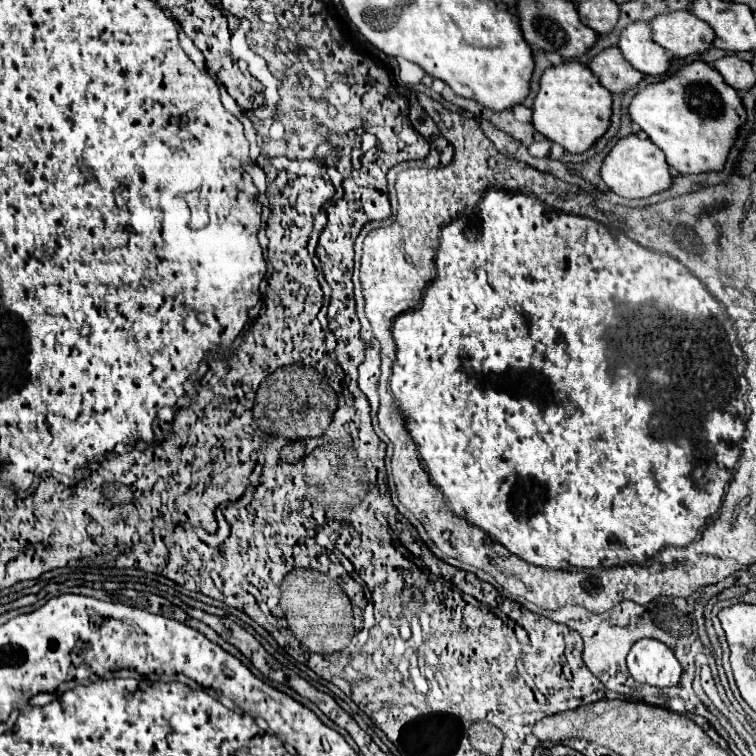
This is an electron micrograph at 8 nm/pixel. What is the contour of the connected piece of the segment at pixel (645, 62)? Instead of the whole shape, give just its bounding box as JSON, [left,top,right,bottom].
[618,22,670,76]

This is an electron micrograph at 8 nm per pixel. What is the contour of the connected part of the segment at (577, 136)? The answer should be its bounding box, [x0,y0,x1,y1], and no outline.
[534,60,612,154]

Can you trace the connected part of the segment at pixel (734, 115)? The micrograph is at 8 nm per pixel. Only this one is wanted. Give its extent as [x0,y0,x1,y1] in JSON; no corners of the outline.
[630,62,746,174]

